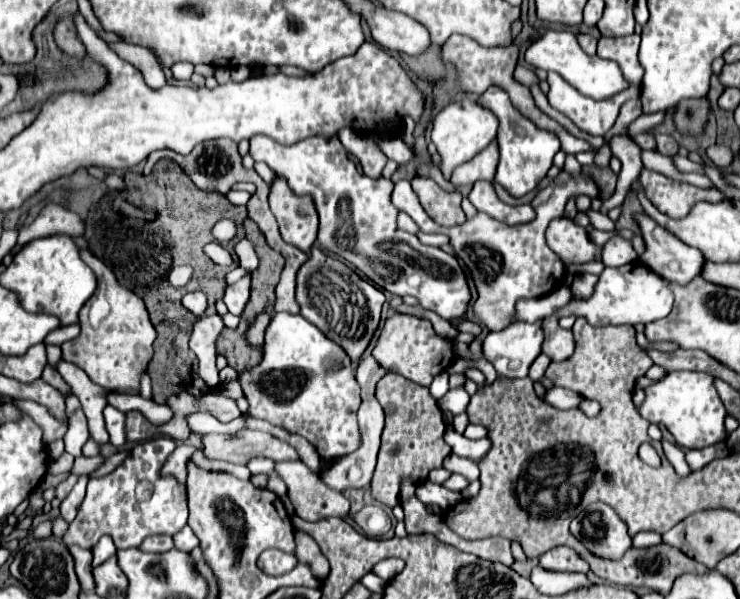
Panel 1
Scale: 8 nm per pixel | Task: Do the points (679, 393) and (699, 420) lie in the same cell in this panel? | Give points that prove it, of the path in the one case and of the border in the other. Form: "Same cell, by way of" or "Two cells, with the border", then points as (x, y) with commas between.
Same cell, by way of (698, 410)

